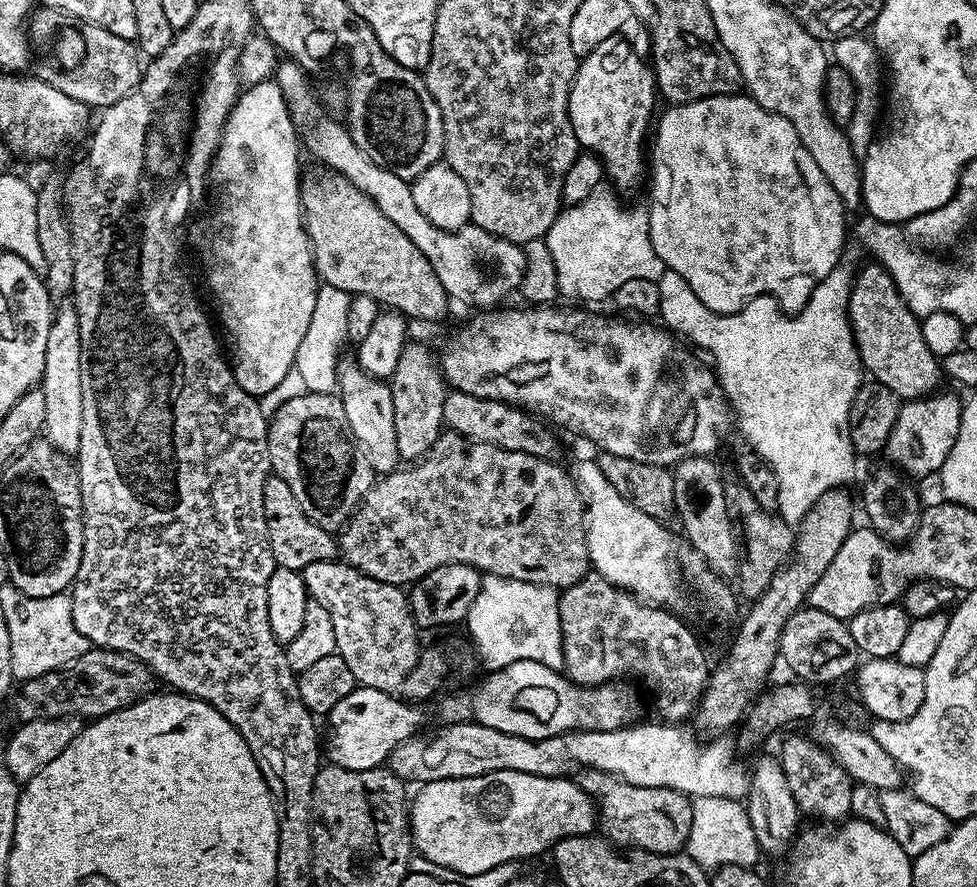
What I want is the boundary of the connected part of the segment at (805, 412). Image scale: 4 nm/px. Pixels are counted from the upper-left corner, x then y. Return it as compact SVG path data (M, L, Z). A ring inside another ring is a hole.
M841 262L836 265L834 270L830 270L830 274L819 284L807 300L806 306L798 313L791 314L783 310L781 305L775 298L768 295L759 296L752 299L744 305L739 312L733 312L730 315L722 315L720 312L710 310L708 306L690 289L689 284L680 274L665 269L663 275L657 280L659 286L659 317L663 318L663 325L675 335L688 338L697 349L702 348L708 352L712 361L714 370L717 374L717 380L723 386L724 392L731 402L736 417L736 426L743 438L753 447L753 453L759 458L764 459L771 466L772 472L775 474L778 482L778 502L776 508L778 514L787 524L793 526L799 525L804 519L804 515L811 510L812 504L818 498L822 498L822 494L829 492L831 488L844 488L847 480L856 472L857 453L852 450L852 439L848 433L848 420L852 416L852 404L856 400L856 396L860 391L862 383L862 365L860 362L860 349L856 347L856 337L852 330L852 322L848 319L848 299L852 297L852 286L854 283L854 268L847 262Z

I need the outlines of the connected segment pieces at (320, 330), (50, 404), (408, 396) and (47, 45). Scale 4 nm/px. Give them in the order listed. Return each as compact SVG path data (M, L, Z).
M321 283L317 287L314 314L310 314L310 326L306 326L306 335L302 337L302 342L298 345L294 365L294 370L300 376L303 387L309 392L332 394L337 391L338 366L342 359L340 343L348 340L346 313L350 310L351 301L352 296L338 290L338 286Z
M61 303L55 309L50 338L46 338L46 366L38 387L46 398L43 439L65 454L79 453L82 438L82 342L78 314L71 303Z
M405 344L402 354L398 354L398 366L394 366L390 387L394 398L394 434L398 434L398 450L405 461L415 462L428 455L445 427L446 381L440 371L437 353L432 353L424 344Z
M40 6L31 13L26 32L30 37L30 48L35 59L36 56L40 59L39 79L54 86L54 90L62 90L66 98L82 102L90 110L103 110L114 106L118 98L126 98L126 94L130 94L130 90L138 86L142 71L142 53L139 47L131 40L118 38L118 34L110 34L110 30L102 30L102 26L87 24L85 20L76 20L56 8Z

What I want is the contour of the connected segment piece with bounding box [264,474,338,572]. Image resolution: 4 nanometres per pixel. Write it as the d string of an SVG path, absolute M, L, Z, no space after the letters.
M269 475L264 487L264 517L268 527L268 545L277 565L300 572L314 562L337 559L338 540L329 529L318 526L304 513L302 506L290 494L290 486L280 476Z

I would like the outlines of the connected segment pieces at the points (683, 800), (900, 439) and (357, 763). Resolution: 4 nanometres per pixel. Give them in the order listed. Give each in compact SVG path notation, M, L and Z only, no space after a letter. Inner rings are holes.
M593 768L581 771L578 783L598 805L598 824L603 835L622 848L676 854L687 845L692 829L692 800L673 788L634 786L609 772Z
M937 391L930 396L922 396L918 400L905 400L900 405L898 422L894 422L894 430L890 430L886 456L891 463L909 477L928 476L939 473L946 462L950 450L954 450L954 442L960 433L961 397L952 392Z
M356 687L338 706L331 710L336 719L335 763L350 770L370 770L381 767L398 745L417 735L424 724L424 712L419 703L400 699L399 695L373 688Z

